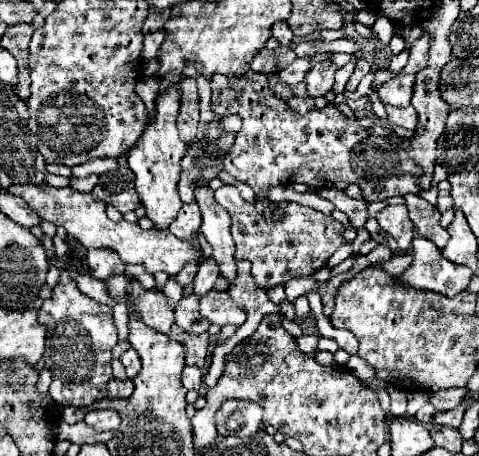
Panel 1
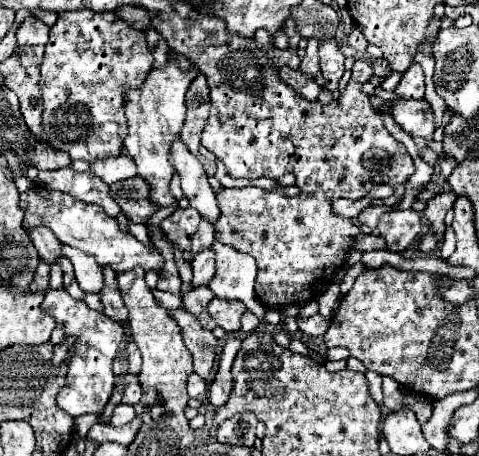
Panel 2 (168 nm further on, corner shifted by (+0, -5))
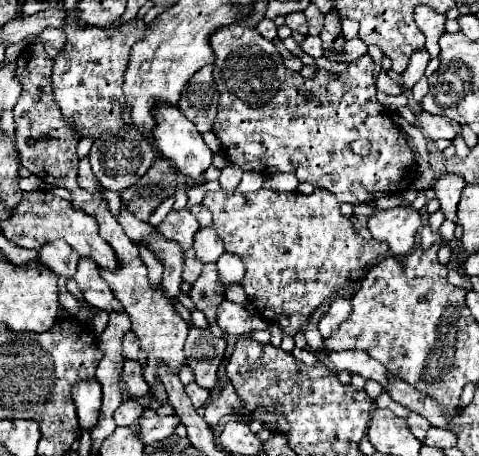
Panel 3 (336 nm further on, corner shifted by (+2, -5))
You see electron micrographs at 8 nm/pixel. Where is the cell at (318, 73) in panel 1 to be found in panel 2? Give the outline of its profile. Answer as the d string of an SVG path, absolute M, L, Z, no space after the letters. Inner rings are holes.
M324 39L320 41L320 65L322 65L322 75L326 79L324 87L330 91L338 89L338 81L344 73L344 53L340 51L336 39Z

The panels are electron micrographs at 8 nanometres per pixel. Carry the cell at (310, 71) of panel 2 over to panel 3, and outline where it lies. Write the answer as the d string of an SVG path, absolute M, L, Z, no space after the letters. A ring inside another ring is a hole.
M308 35L308 37L306 37L306 41L304 41L300 47L302 47L302 51L304 51L304 53L312 55L314 59L322 57L322 41L320 41L318 37L312 37L312 35Z

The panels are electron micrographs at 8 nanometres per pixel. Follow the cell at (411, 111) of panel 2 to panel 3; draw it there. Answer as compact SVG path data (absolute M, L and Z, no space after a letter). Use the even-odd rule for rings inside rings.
M420 111L416 115L416 123L422 127L428 139L454 139L460 135L460 125L456 125L446 115L432 115L428 111Z

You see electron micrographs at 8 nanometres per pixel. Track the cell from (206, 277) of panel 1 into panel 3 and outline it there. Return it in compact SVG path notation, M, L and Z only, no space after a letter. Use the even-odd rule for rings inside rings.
M206 227L196 233L194 251L196 251L196 259L208 265L220 259L220 255L224 253L224 245L220 243L220 237L216 235L216 231L212 231L212 227Z

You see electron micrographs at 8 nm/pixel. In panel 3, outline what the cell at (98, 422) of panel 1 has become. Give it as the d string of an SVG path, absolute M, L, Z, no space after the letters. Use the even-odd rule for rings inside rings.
M124 401L116 413L114 413L114 419L116 419L116 425L132 425L140 415L142 415L144 407L138 403L138 401Z

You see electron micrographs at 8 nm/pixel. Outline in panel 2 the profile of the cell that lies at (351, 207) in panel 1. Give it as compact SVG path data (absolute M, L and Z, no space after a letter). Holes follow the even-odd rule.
M378 205L378 207L368 207L368 209L364 209L364 211L360 213L358 221L374 229L374 227L378 225L378 219L380 219L382 213L384 213L384 207L382 207L382 205Z

